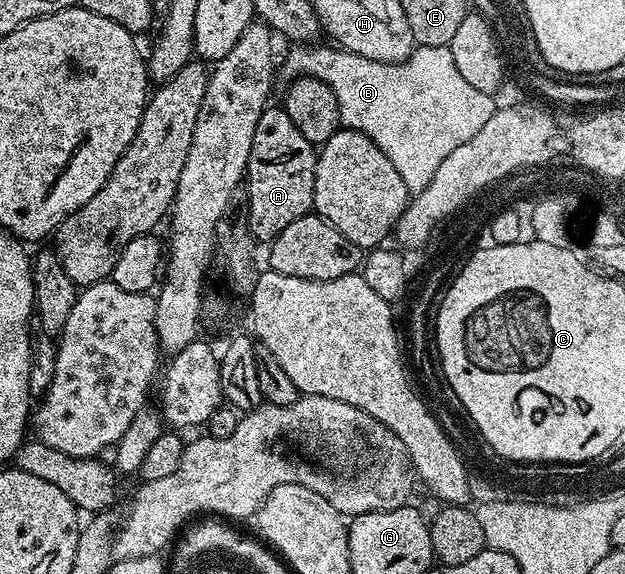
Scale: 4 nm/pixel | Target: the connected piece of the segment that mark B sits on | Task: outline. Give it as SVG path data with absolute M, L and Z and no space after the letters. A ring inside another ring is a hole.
M298 43L293 46L294 50L286 57L289 76L291 78L315 77L328 83L328 87L332 87L332 92L336 94L336 103L340 103L342 125L347 129L358 129L364 135L368 135L368 139L372 139L372 143L376 143L376 147L380 147L380 151L388 155L389 162L392 163L392 167L396 167L400 179L404 179L404 187L412 195L424 191L432 175L436 175L436 167L440 167L440 163L444 163L444 159L456 147L460 147L460 143L476 135L476 131L480 131L480 127L484 127L484 123L488 123L488 119L494 114L496 101L487 93L482 97L486 105L478 109L478 117L458 117L458 121L454 121L454 117L442 117L442 89L470 89L471 87L470 84L464 83L459 69L456 68L449 45L440 47L418 45L406 61L392 63L368 59L330 43L320 44Z

